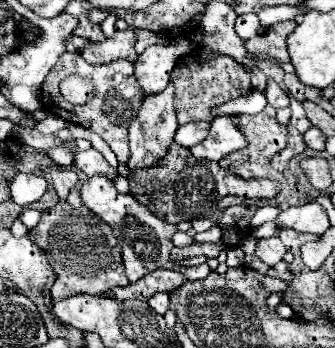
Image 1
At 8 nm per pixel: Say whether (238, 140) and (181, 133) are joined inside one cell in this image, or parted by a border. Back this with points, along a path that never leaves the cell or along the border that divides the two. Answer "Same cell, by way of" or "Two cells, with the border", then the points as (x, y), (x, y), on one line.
Two cells, with the border (190, 149), (192, 146), (200, 144), (200, 142), (203, 142), (208, 137), (211, 128), (211, 123)

